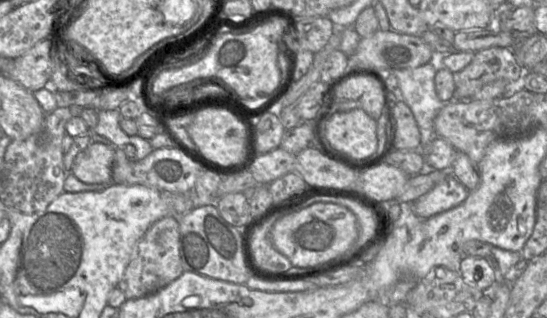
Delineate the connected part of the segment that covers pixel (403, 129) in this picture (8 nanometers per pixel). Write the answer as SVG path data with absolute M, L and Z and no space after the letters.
M399 100L392 109L395 121L395 149L420 150L421 134L414 115L408 105Z

